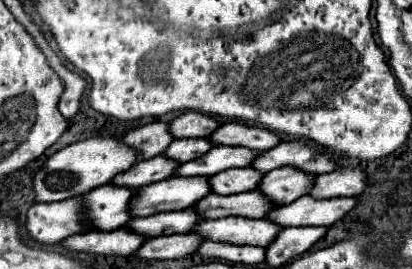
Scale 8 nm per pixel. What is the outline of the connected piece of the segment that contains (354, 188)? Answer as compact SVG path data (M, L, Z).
M335 169L331 173L317 175L309 191L315 199L333 197L357 197L365 189L365 173L359 169Z

